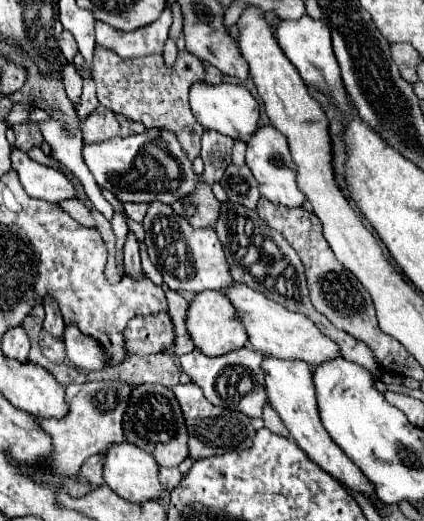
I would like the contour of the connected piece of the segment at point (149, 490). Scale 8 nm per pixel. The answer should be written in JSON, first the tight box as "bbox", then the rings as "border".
{"bbox":[104,441,166,503],"border":[[[124,441],[124,443],[118,443],[118,445],[112,445],[108,451],[106,451],[106,469],[104,469],[104,479],[106,479],[106,485],[110,489],[114,489],[120,497],[124,497],[126,501],[132,501],[132,503],[144,503],[144,501],[154,501],[154,499],[162,499],[166,495],[166,489],[162,487],[160,483],[160,477],[158,477],[158,463],[156,459],[138,449],[136,445]]]}

